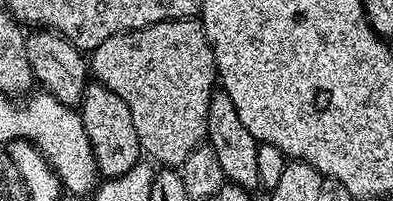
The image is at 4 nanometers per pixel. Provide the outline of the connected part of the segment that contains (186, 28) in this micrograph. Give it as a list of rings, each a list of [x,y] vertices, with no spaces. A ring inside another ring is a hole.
[[[199,18],[169,19],[167,23],[155,23],[110,37],[90,52],[90,71],[95,82],[118,93],[118,97],[126,101],[130,117],[134,117],[134,129],[138,129],[143,154],[149,160],[157,159],[165,168],[176,169],[186,161],[186,157],[190,157],[190,153],[194,153],[196,147],[205,142],[208,133],[206,117],[210,97],[218,87],[218,76],[216,58]]]

